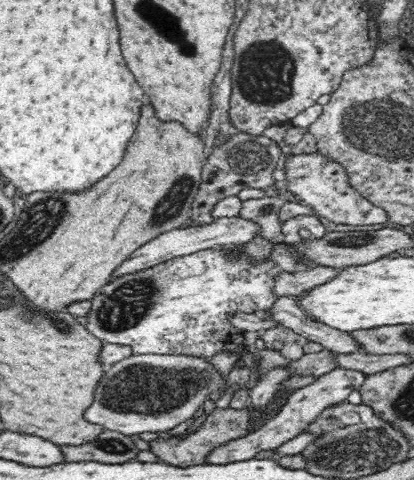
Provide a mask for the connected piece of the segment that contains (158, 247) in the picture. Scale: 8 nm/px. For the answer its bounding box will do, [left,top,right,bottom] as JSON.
[109,217,259,282]

